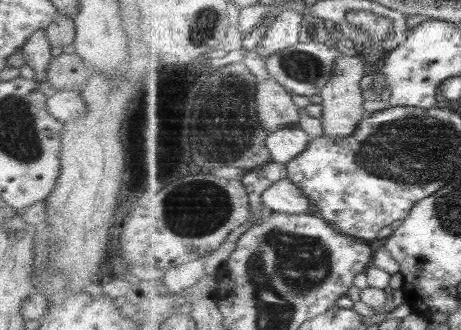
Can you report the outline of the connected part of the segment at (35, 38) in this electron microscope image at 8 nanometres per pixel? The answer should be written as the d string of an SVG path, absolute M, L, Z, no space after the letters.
M41 28L35 31L21 48L25 65L35 71L34 79L38 83L47 80L45 71L47 71L47 65L52 58L50 45L46 38L45 29Z

